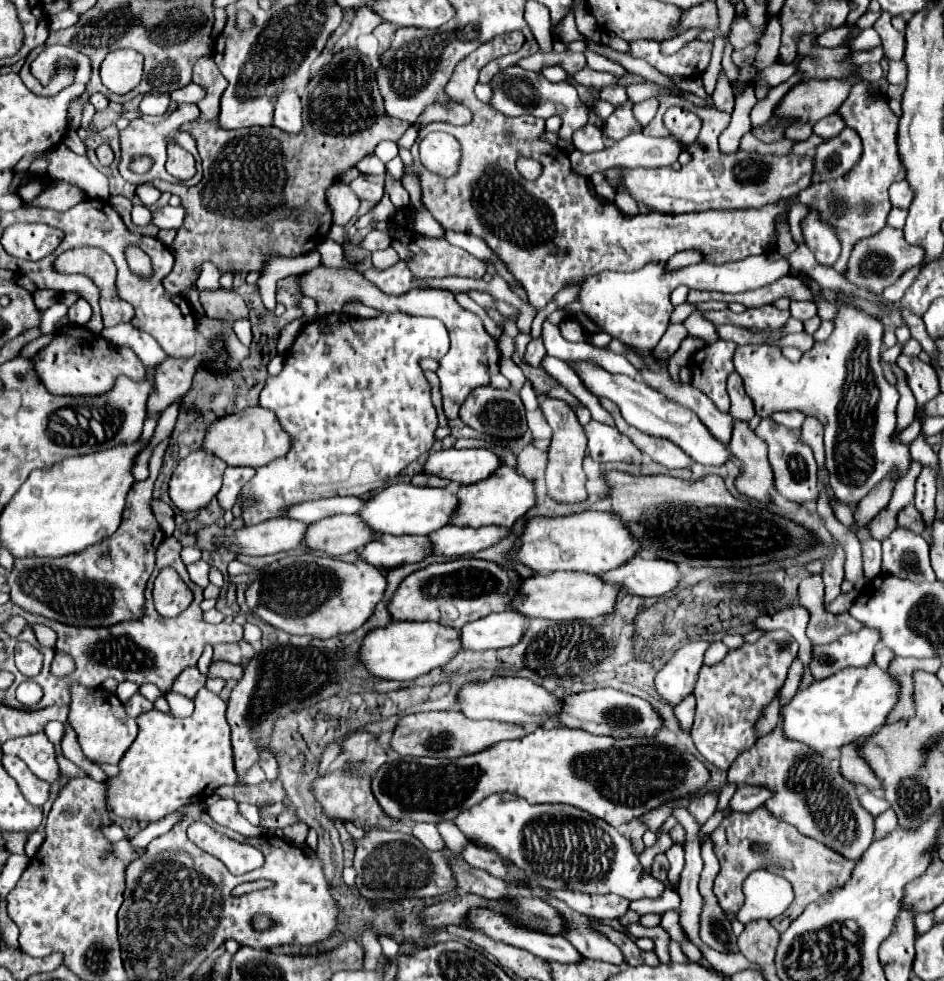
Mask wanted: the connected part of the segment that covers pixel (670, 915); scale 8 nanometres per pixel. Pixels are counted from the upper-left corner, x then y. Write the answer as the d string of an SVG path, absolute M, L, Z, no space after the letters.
M672 910L672 912L664 912L664 914L662 914L662 922L660 922L660 926L662 926L662 928L670 934L670 938L676 940L678 944L686 942L686 934L684 934L680 922L678 922L678 912L676 912L676 910Z

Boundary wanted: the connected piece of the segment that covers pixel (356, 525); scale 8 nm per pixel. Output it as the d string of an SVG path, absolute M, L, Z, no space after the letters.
M332 516L308 526L308 536L304 536L304 546L308 550L340 556L360 550L370 540L372 532L360 522L358 516Z

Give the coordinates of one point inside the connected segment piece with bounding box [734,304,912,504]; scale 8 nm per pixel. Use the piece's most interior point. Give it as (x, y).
(840, 381)

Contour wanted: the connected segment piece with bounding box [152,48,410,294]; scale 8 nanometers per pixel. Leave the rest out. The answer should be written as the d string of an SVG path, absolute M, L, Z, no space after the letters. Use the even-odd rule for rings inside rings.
M352 48L334 54L330 62L324 64L316 72L316 76L310 78L308 86L300 94L302 104L306 104L306 118L304 118L304 128L298 134L288 134L274 126L222 130L216 124L212 124L216 122L214 116L218 116L220 96L226 88L226 80L220 74L220 70L214 66L212 56L204 56L194 64L194 82L206 90L206 98L198 102L204 120L184 124L184 130L188 130L196 138L196 146L202 156L204 176L196 186L166 184L162 180L152 182L162 192L180 196L182 206L188 212L174 244L170 246L176 264L172 272L162 280L168 294L188 292L196 284L204 262L212 262L220 270L220 274L226 272L238 274L250 270L258 272L262 268L264 254L298 256L318 248L326 240L328 230L332 226L332 210L326 198L328 188L336 184L340 176L346 170L354 168L364 156L372 154L378 142L382 140L396 142L410 126L408 122L396 120L384 112L382 96L376 84L376 68L368 56Z

